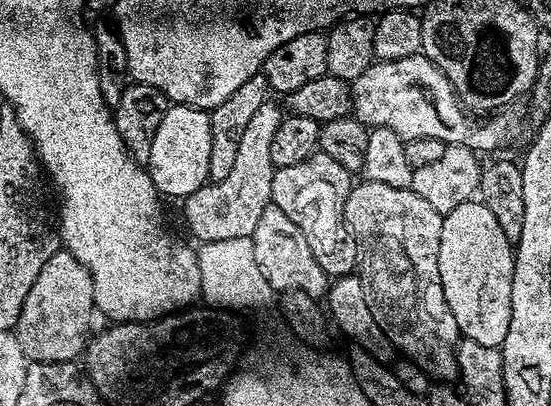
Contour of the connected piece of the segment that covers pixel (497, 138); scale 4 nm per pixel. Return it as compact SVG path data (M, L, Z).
M421 53L400 59L372 61L357 78L350 80L349 92L350 110L353 112L354 118L358 119L364 127L393 129L393 133L397 133L399 138L404 141L417 137L437 137L442 143L462 145L470 147L476 153L484 153L483 151L501 146L511 135L511 119L507 113L499 113L479 122L472 121L468 112L464 111L462 105L459 104L455 91L441 73L441 69L437 69L437 65L433 65L433 61L429 61Z

